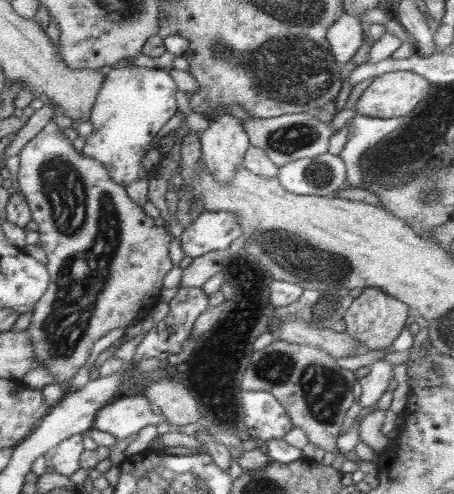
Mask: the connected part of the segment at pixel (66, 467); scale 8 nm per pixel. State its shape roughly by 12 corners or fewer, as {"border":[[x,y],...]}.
{"border":[[83,433],[56,445],[48,461],[70,477],[81,467]]}

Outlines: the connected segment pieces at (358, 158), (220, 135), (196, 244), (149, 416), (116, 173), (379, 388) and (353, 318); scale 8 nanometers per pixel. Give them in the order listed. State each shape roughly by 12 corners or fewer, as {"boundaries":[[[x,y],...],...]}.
{"boundaries":[[[400,118],[350,119],[339,156],[348,187],[362,186],[362,156],[404,124]],[[231,114],[210,120],[199,140],[206,169],[234,177],[251,145]],[[204,212],[185,222],[189,259],[225,253],[241,236],[235,214]],[[127,394],[103,406],[92,428],[116,440],[144,426],[178,425],[152,412],[142,394]],[[161,68],[106,75],[82,154],[114,182],[150,176],[142,158],[177,112]],[[382,359],[358,381],[360,406],[375,406],[401,370]],[[366,287],[343,316],[367,350],[386,349],[409,326],[406,303]]]}

